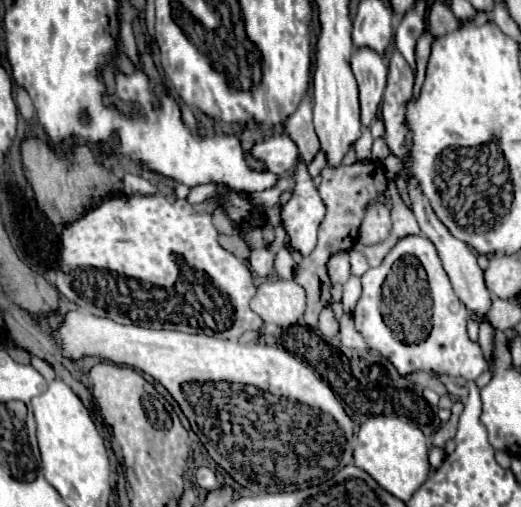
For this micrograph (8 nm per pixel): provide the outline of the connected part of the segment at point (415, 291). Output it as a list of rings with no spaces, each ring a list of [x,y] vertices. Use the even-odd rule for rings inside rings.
[[[424,235],[398,239],[384,261],[362,275],[362,297],[352,315],[358,333],[372,349],[386,357],[400,375],[424,369],[470,381],[488,369],[488,361],[478,343],[472,343],[466,335],[468,309],[452,291],[438,251]],[[414,297],[428,301],[428,305],[410,305]],[[402,301],[408,301],[408,305],[402,305]]]

